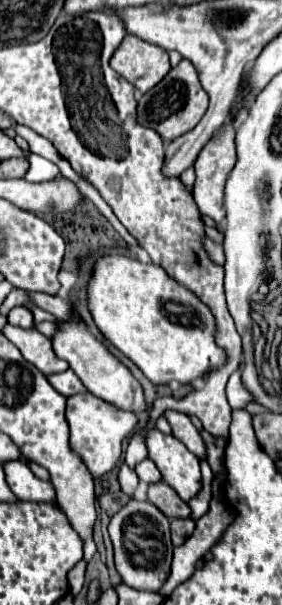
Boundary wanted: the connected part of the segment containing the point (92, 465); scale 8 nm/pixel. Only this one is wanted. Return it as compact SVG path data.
M78 393L67 398L66 419L70 425L70 443L74 451L84 459L94 479L102 477L118 465L122 455L122 441L138 425L138 419L132 413L118 411L92 393Z

